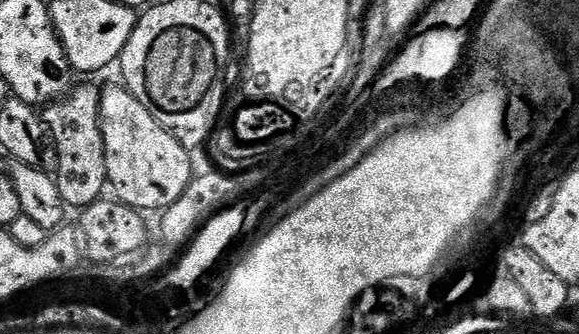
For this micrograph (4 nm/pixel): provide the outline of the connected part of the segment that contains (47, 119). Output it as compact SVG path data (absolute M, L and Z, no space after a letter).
M75 86L70 94L54 100L53 103L45 104L44 122L48 128L49 138L52 140L53 150L58 157L56 168L56 180L65 206L72 209L85 209L99 202L103 198L102 190L107 190L107 177L105 171L105 147L104 137L101 133L101 97L102 91L97 87Z

